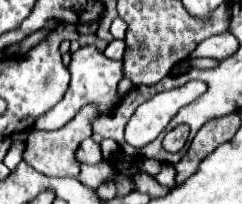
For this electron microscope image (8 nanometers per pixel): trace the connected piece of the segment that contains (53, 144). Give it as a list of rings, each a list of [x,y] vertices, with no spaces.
[[[87,104],[85,108],[81,108],[81,112],[73,120],[69,120],[59,130],[53,130],[53,132],[33,130],[27,138],[23,160],[31,164],[35,170],[43,172],[45,176],[73,176],[75,178],[79,174],[79,162],[75,160],[75,150],[85,138],[91,136],[91,124],[97,116],[99,116],[97,108],[93,108],[93,104]]]

